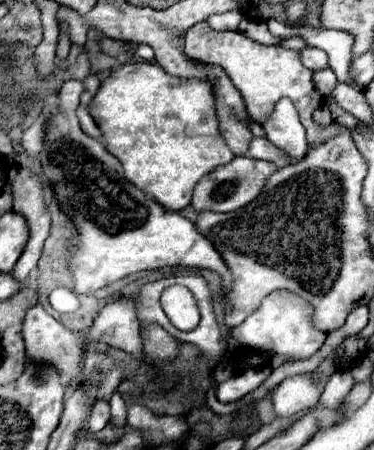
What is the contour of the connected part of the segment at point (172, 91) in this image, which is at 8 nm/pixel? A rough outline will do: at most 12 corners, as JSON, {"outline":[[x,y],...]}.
{"outline":[[120,66],[88,112],[164,208],[234,158],[208,82]]}

